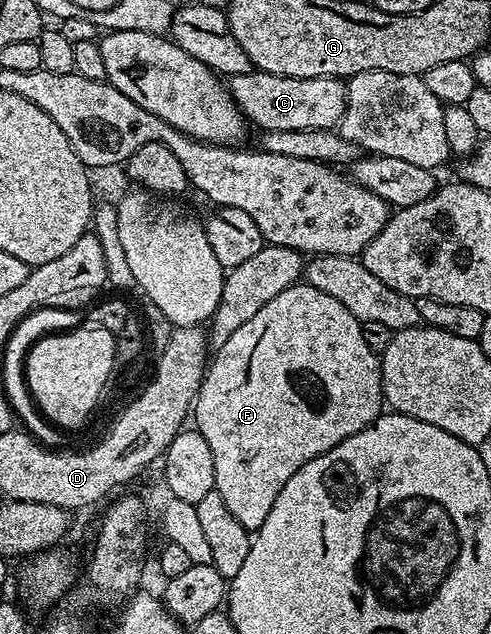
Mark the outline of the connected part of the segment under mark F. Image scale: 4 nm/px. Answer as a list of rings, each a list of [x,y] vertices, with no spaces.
[[[306,283],[290,285],[285,291],[281,291],[281,295],[269,299],[269,303],[265,303],[265,307],[261,307],[261,311],[257,311],[257,315],[249,319],[249,323],[241,323],[241,327],[237,327],[237,331],[229,335],[225,347],[214,350],[204,372],[199,394],[195,396],[193,425],[201,435],[205,435],[205,443],[209,443],[209,451],[213,451],[215,492],[221,495],[221,499],[225,499],[225,507],[229,507],[233,519],[237,519],[241,527],[248,531],[259,529],[261,523],[265,523],[265,515],[269,515],[273,507],[273,499],[281,495],[281,487],[285,487],[285,483],[289,483],[289,479],[293,479],[293,475],[297,475],[297,471],[301,471],[301,467],[305,467],[309,459],[317,459],[317,455],[325,455],[325,451],[337,447],[337,443],[341,443],[349,435],[357,435],[357,431],[374,423],[384,412],[380,360],[380,354],[373,352],[369,343],[365,343],[363,326],[349,313],[348,308],[324,291]]]

